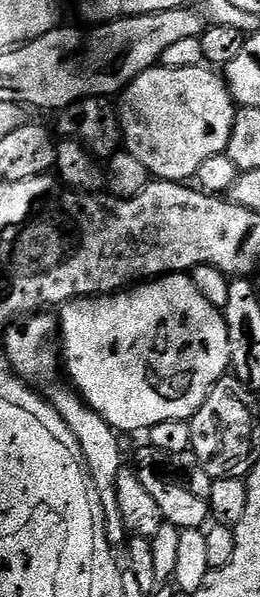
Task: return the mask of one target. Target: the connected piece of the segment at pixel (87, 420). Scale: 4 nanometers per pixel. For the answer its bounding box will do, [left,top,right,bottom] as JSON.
[48,386,128,548]

